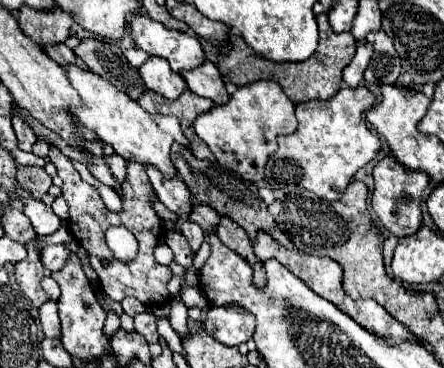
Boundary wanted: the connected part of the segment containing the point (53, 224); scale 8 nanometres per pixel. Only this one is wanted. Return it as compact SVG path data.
M18 186L18 194L20 194L20 200L24 202L24 214L30 218L38 236L54 234L60 228L60 218L52 212L50 206L30 198L26 192L20 190L20 186Z

